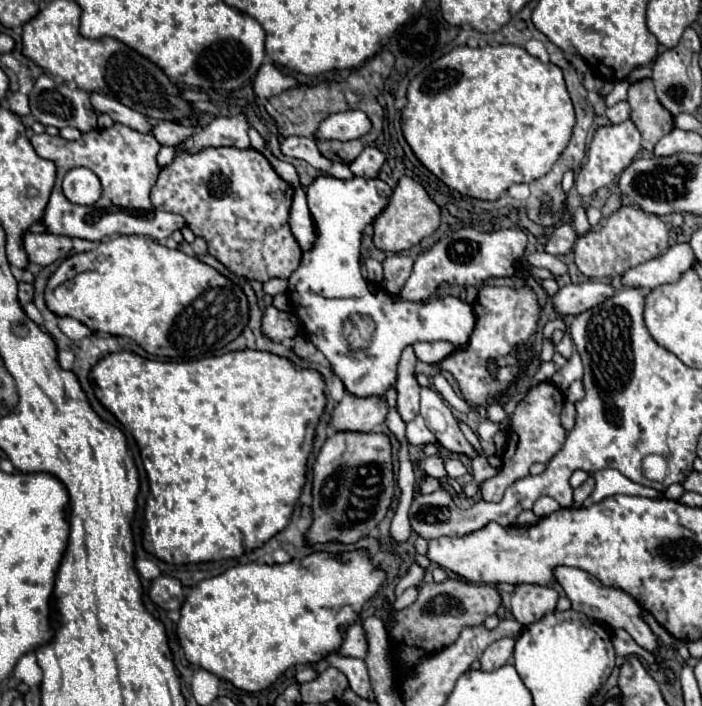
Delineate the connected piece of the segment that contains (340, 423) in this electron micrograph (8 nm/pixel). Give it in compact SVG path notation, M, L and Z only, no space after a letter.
M348 394L336 404L328 426L336 432L372 432L376 424L384 424L386 412L388 404L384 398L354 398Z

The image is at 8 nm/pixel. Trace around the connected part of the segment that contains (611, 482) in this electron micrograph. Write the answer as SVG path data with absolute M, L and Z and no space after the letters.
M612 468L598 470L594 474L594 480L596 480L596 488L584 500L586 508L604 500L604 498L608 498L608 496L614 496L614 494L630 494L630 496L646 496L646 498L660 498L662 496L658 490L636 484L636 482L628 480L626 476L622 476L618 470L612 470Z

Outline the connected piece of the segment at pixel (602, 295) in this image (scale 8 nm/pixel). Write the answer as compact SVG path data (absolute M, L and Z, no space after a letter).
M584 282L584 284L570 284L560 288L560 292L554 296L554 306L558 314L580 314L586 312L604 300L612 298L616 294L616 288L606 282Z

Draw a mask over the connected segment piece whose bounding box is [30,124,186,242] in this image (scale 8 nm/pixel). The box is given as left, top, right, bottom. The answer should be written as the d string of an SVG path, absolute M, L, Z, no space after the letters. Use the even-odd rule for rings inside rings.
M114 124L112 128L96 128L92 132L86 132L82 134L80 140L74 142L68 142L62 136L48 136L48 134L34 134L30 142L36 154L46 160L52 160L58 170L56 186L52 190L42 220L46 232L54 236L84 238L90 242L98 242L104 236L112 234L140 234L162 242L168 236L172 236L172 232L182 230L186 226L186 220L182 220L182 216L156 210L150 202L150 188L156 184L156 178L162 170L156 162L160 144L152 134L140 134L124 124ZM78 166L90 168L102 182L104 192L94 206L72 204L62 194L64 174Z

